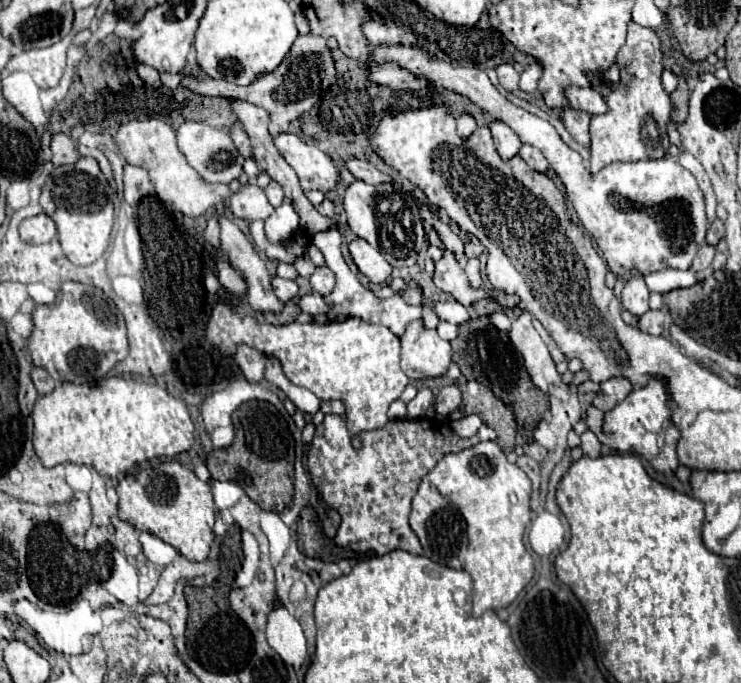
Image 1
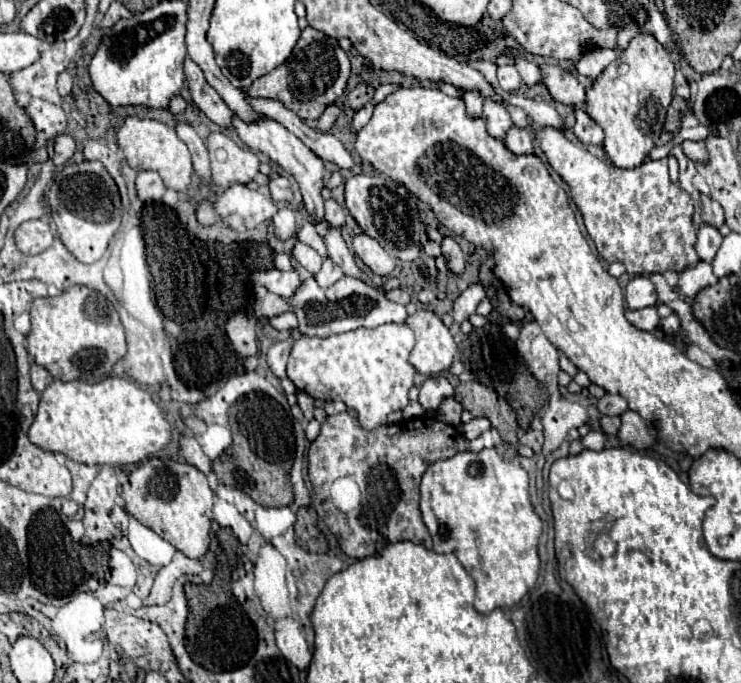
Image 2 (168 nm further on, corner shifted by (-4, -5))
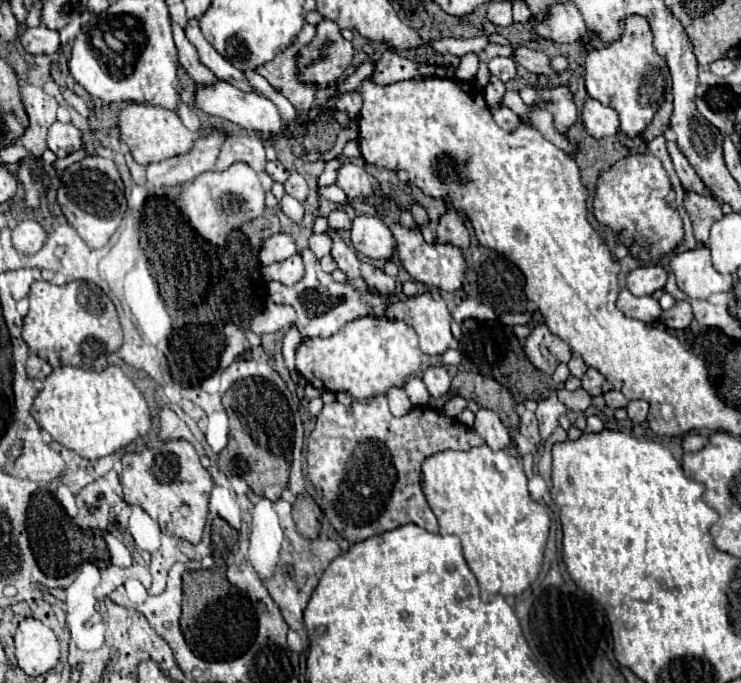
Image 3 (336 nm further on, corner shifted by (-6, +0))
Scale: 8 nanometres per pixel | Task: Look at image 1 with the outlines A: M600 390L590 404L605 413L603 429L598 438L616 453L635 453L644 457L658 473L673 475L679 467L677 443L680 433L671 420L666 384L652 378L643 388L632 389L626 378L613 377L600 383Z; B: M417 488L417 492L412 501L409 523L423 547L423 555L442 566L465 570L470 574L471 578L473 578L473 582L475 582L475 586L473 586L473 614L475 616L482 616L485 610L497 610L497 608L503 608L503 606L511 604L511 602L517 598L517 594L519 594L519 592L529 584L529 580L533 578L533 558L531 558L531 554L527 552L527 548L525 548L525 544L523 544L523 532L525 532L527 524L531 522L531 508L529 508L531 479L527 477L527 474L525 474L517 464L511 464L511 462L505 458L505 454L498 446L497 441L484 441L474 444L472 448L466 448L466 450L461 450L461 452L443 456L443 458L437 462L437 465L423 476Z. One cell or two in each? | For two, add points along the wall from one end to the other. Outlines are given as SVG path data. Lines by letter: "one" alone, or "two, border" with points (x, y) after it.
A: two, border (632, 389), (620, 402), (605, 413)
B: one

